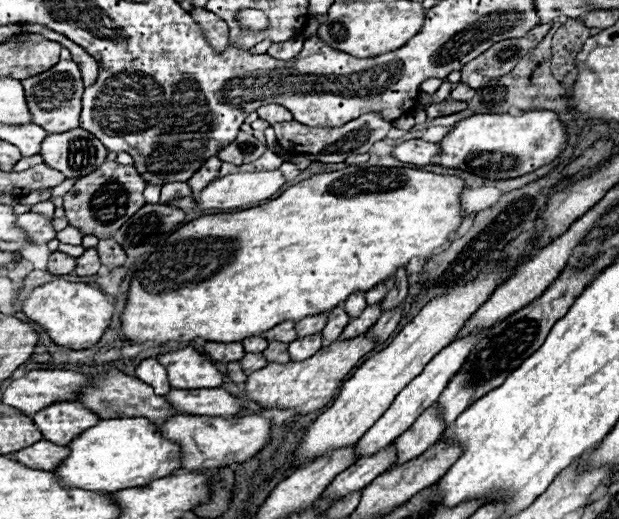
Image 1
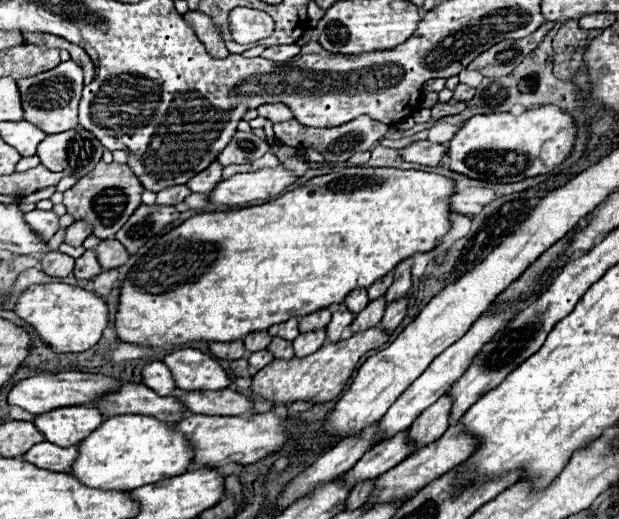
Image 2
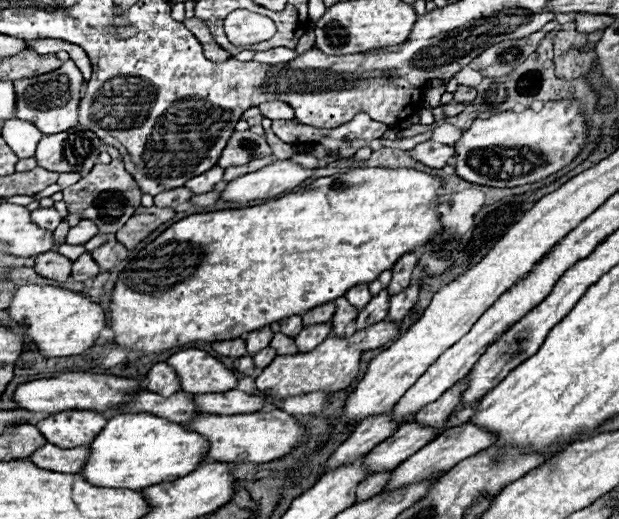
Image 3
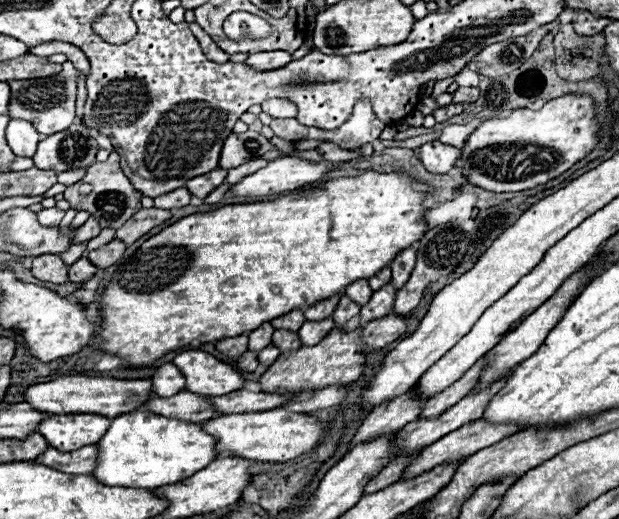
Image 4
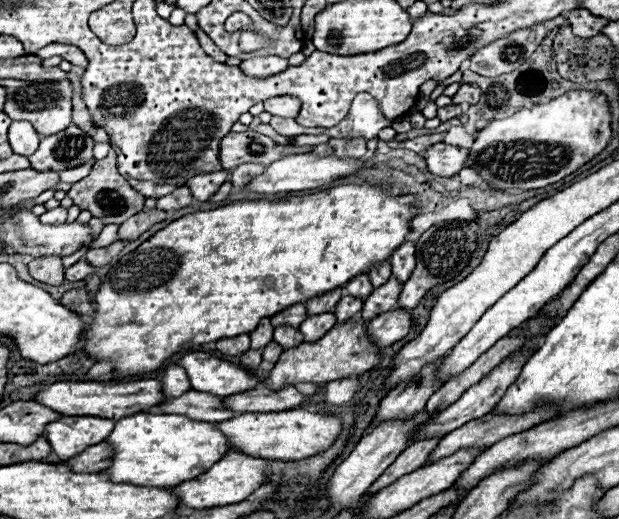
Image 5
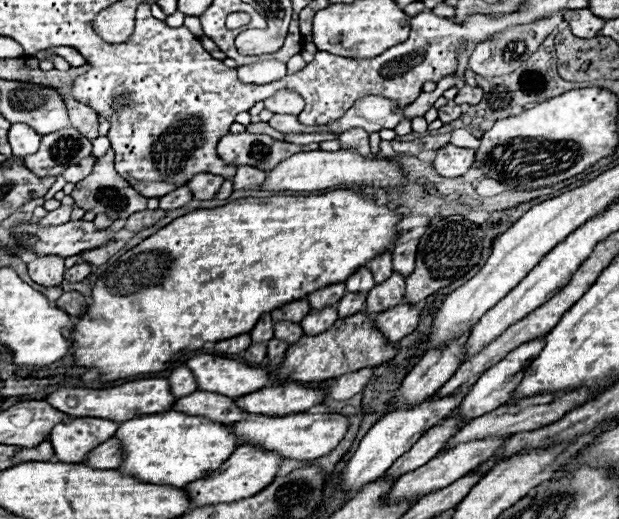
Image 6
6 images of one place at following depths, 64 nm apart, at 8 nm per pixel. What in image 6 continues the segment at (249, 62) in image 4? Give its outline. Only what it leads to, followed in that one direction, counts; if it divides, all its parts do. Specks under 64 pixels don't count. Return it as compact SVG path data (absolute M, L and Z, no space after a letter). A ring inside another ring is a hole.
M266 60L238 68L238 78L244 84L270 84L286 76L286 64L278 60Z

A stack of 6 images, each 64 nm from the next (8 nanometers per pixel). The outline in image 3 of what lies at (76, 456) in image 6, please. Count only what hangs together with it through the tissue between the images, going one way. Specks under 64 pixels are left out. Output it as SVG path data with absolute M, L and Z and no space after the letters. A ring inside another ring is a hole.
M68 410L52 414L36 426L50 444L56 444L58 448L76 448L80 444L90 444L106 422L108 420L100 412Z

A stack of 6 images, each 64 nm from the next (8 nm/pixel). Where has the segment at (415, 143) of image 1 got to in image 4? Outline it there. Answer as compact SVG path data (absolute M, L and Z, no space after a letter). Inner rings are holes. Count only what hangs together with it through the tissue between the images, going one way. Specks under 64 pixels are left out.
M428 142L414 152L424 162L428 172L434 172L434 174L450 172L452 168L456 168L456 162L462 158L462 150L454 146L446 146L442 142Z

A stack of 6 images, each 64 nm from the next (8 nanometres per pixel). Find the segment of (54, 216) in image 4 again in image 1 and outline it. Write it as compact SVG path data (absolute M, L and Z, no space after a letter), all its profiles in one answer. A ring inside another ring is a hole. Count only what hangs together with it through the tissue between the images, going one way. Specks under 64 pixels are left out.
M26 212L26 214L18 216L20 228L24 228L28 232L28 238L34 244L48 244L52 238L56 238L52 220L54 218L46 218L42 214L32 214L32 212Z

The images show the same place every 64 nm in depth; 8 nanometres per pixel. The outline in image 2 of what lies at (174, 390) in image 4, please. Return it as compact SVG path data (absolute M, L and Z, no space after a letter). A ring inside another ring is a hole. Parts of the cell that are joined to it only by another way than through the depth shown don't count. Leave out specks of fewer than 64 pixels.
M150 362L144 372L144 384L154 390L160 396L170 396L176 390L176 382L172 378L172 372L164 362Z

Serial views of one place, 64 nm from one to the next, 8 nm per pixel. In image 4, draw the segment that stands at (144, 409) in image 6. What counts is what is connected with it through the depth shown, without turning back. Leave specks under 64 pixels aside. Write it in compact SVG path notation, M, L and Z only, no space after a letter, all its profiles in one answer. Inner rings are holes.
M62 376L52 382L34 384L26 392L26 402L36 406L40 412L50 414L98 414L116 418L124 412L132 412L146 404L152 396L152 380L116 380L108 376Z

